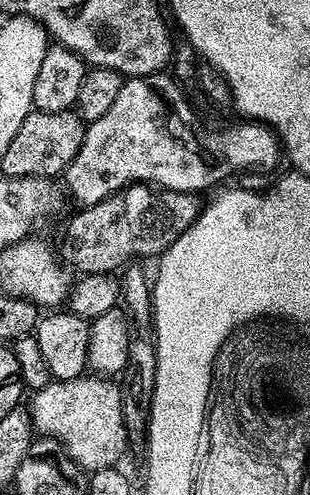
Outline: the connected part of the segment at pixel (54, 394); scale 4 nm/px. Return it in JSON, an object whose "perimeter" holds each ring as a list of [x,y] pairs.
{"perimeter":[[[84,376],[65,380],[51,381],[48,386],[30,395],[29,413],[32,427],[39,430],[44,439],[54,440],[65,449],[80,471],[94,472],[110,470],[120,465],[123,453],[127,450],[129,435],[123,425],[123,405],[119,387],[110,377]]]}

